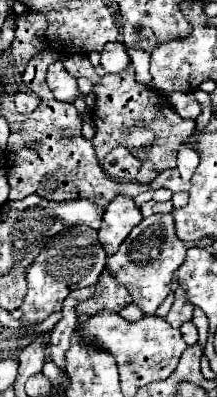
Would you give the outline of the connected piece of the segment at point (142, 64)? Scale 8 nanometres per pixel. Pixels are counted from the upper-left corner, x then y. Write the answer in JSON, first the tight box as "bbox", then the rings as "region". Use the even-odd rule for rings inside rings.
{"bbox":[129,50,157,90],"region":[[[129,50],[129,56],[131,56],[131,64],[135,66],[135,78],[139,84],[145,84],[153,90],[157,90],[153,86],[153,78],[149,74],[149,54],[147,52],[141,52],[141,50]]]}

